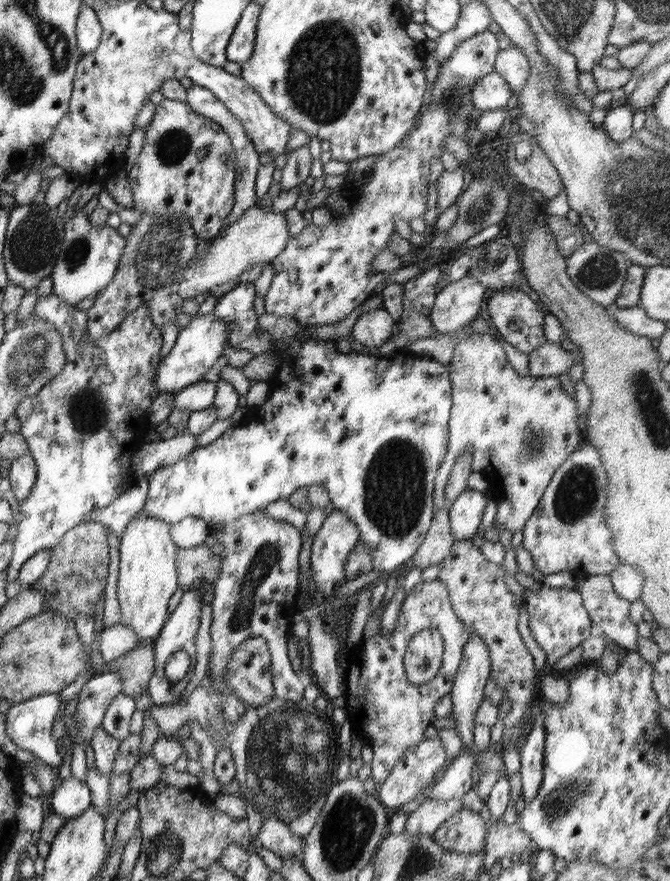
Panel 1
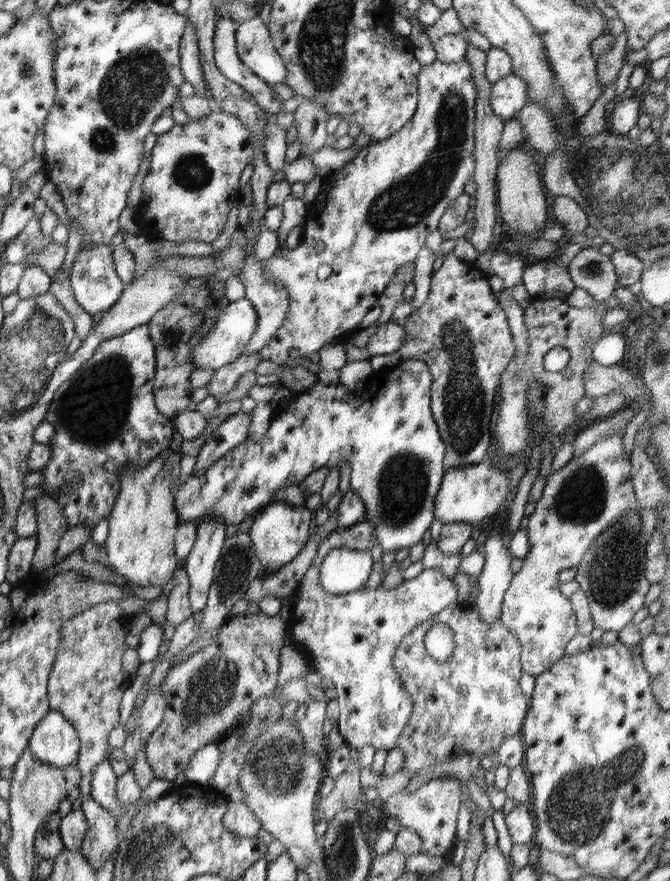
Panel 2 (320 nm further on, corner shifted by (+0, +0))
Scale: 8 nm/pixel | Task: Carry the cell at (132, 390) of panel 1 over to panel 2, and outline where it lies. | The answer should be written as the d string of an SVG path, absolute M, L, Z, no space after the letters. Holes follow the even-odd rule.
M148 325L138 326L122 336L101 342L94 356L60 386L51 402L46 421L51 422L55 428L49 443L53 455L42 469L43 481L40 487L60 504L70 527L81 524L94 527L106 518L119 493L121 472L130 465L143 467L176 443L177 435L172 419L158 410L152 392L157 365L155 348Z

